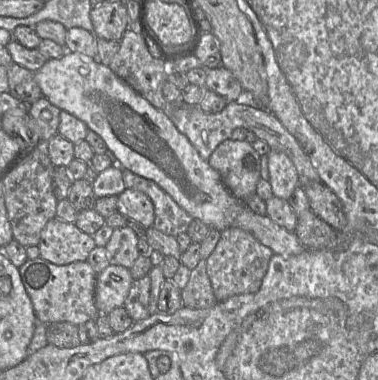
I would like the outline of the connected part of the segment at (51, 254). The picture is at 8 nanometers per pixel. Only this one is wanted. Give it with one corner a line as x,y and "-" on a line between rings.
54,217
42,229
37,246
43,259
56,265
66,265
87,261
96,244
93,236
81,231
75,223

